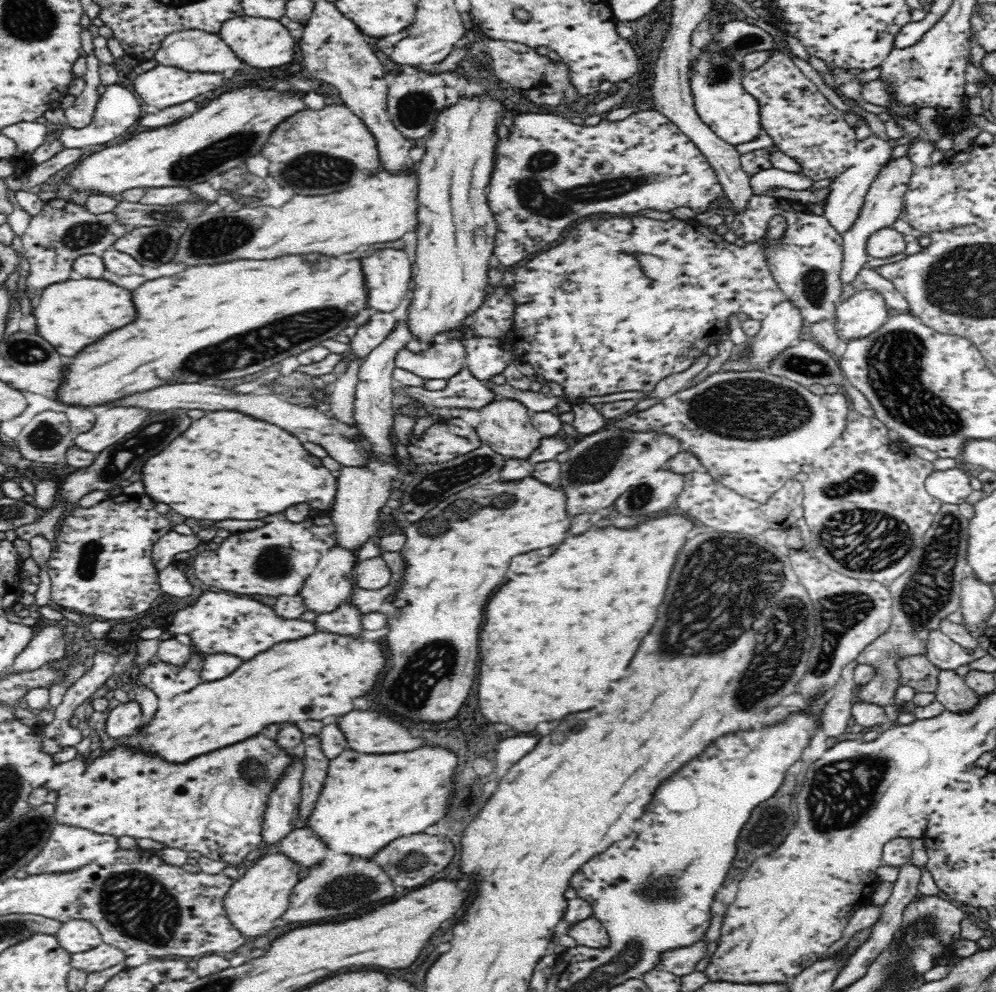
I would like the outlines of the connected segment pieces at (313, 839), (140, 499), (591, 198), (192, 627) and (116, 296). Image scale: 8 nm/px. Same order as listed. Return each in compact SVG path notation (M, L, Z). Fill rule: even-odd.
M306 826L294 829L284 836L278 848L280 853L309 869L324 860L324 854L328 852L328 846L320 842L320 836L316 836L312 829Z
M120 494L90 508L74 506L62 520L54 549L47 560L51 579L52 603L78 613L92 614L110 622L123 622L141 617L160 596L159 572L152 562L152 547L161 536L172 530L170 522L154 510L156 502L144 494Z
M642 109L630 113L628 118L614 122L606 120L602 116L602 120L594 126L574 124L570 119L553 113L520 113L515 116L512 126L508 127L508 131L510 131L508 140L499 141L497 144L495 166L486 192L487 204L493 213L497 226L493 254L498 257L502 266L514 266L517 262L526 260L530 254L538 253L538 248L546 248L550 242L558 240L564 234L564 230L572 224L572 220L578 220L582 216L612 214L612 216L624 217L640 214L645 209L670 212L679 207L688 207L698 214L709 211L712 202L725 196L708 159L702 155L694 142L690 141L683 132L680 132L676 124L655 109Z
M206 591L196 600L194 606L176 612L172 624L166 629L173 636L185 634L192 639L192 648L202 656L212 654L232 654L241 660L250 660L260 652L270 650L272 646L310 636L317 632L314 622L281 618L273 606L246 597L246 595L228 594L227 591Z
M103 279L66 280L48 286L33 303L38 334L60 354L74 356L104 334L130 324L136 318L132 294Z

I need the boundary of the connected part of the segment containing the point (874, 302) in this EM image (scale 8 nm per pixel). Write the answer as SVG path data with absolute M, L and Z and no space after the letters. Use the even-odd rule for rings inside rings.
M874 290L856 291L835 310L836 333L840 340L859 339L878 330L888 318L884 297Z

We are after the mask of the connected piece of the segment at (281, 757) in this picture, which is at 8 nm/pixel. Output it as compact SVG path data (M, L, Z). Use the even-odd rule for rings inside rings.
M256 734L240 744L196 756L186 764L168 764L158 756L139 750L135 752L126 745L115 747L86 766L78 780L59 790L58 800L54 803L57 824L118 838L150 838L168 848L182 849L187 853L198 850L202 856L228 862L237 868L248 863L256 854L258 844L263 841L262 823L272 789L284 776L288 764L300 755L297 751L289 754L276 745L276 740L270 740L264 734Z

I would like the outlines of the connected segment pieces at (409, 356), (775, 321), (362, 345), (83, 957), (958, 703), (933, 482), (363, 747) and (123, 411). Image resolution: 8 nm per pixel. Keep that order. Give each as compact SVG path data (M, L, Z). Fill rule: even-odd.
M450 338L448 342L432 343L419 353L412 353L404 347L394 358L398 368L413 372L420 378L443 378L448 380L466 366L466 351L459 339Z
M784 299L779 305L776 305L771 312L761 320L760 332L756 336L748 338L749 341L739 346L744 354L740 358L730 357L722 365L721 370L728 371L751 371L752 369L765 370L770 361L779 355L785 348L795 344L799 340L800 330L805 325L804 316L800 313L792 302Z
M372 311L369 320L357 328L357 332L349 344L362 361L395 329L396 318L390 312Z
M103 942L100 946L86 952L71 954L71 965L72 968L89 974L124 963L125 958L126 956L120 949Z
M955 670L939 672L938 688L934 694L936 701L941 702L946 711L956 713L971 711L980 697L966 685L963 676L958 675Z
M960 468L932 471L925 480L925 489L942 503L959 505L972 494L970 476Z
M351 710L336 720L340 724L340 730L348 738L348 746L358 752L366 754L388 754L388 752L406 752L424 746L424 738L412 736L412 732L392 716L380 712L380 710Z
M103 405L91 407L96 423L90 430L74 436L74 445L83 451L98 454L129 432L134 432L148 416L148 410L140 407Z

